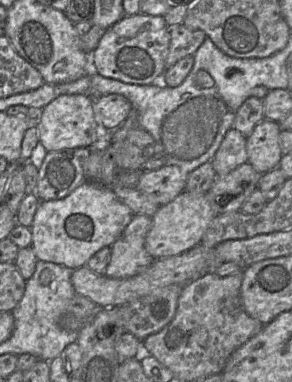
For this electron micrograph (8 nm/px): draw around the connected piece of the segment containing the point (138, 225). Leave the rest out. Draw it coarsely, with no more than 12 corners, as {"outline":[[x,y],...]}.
{"outline":[[134,214],[111,245],[104,275],[128,278],[154,259],[145,249],[152,218]]}

